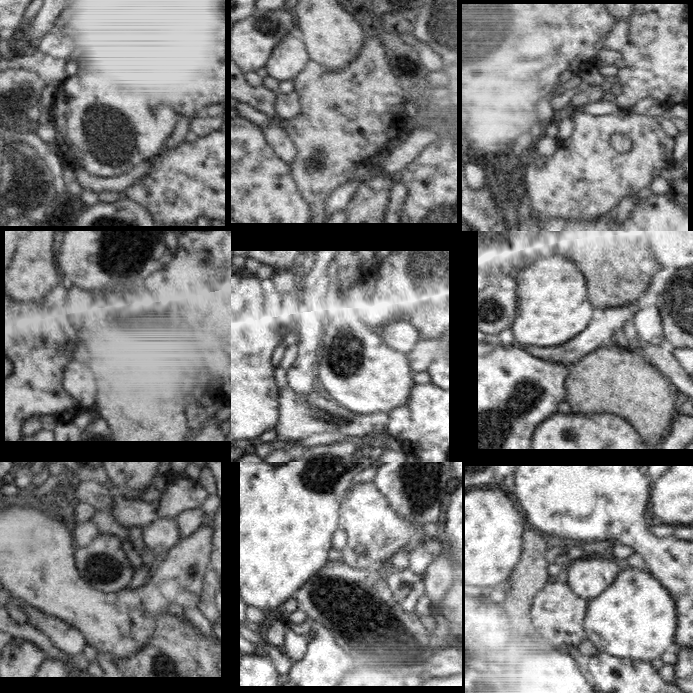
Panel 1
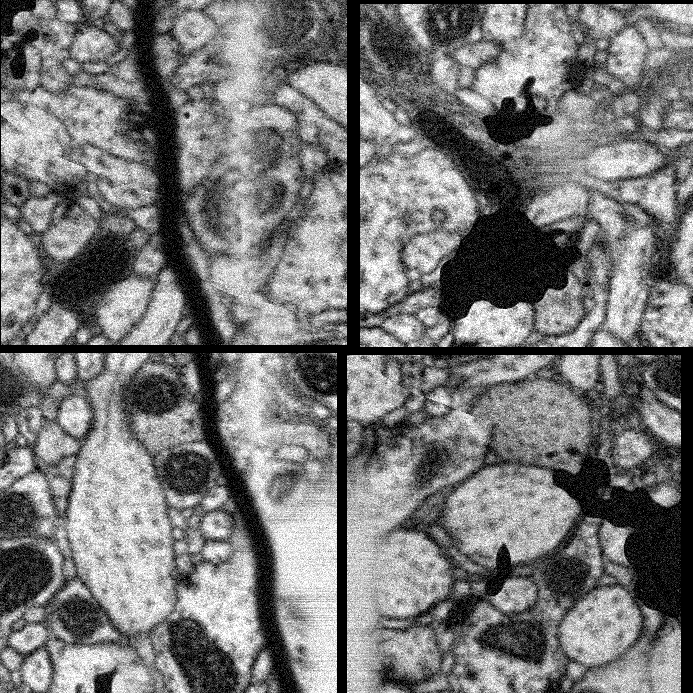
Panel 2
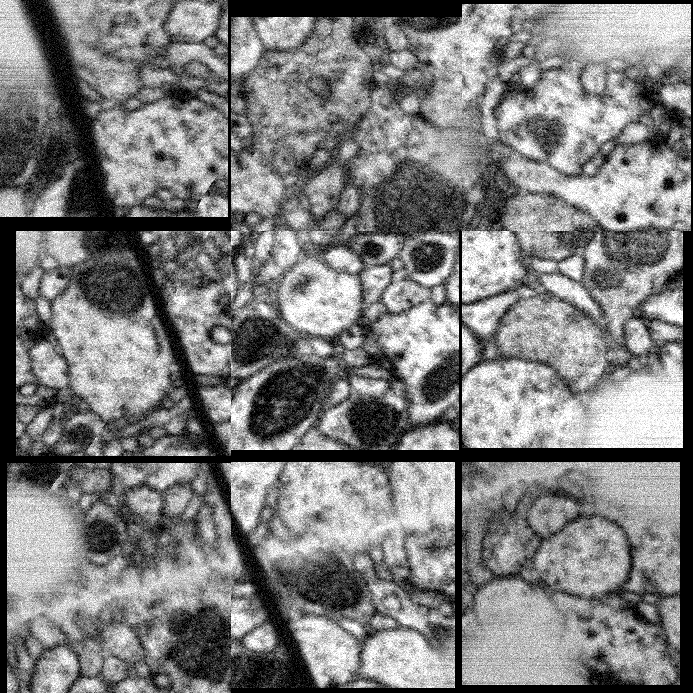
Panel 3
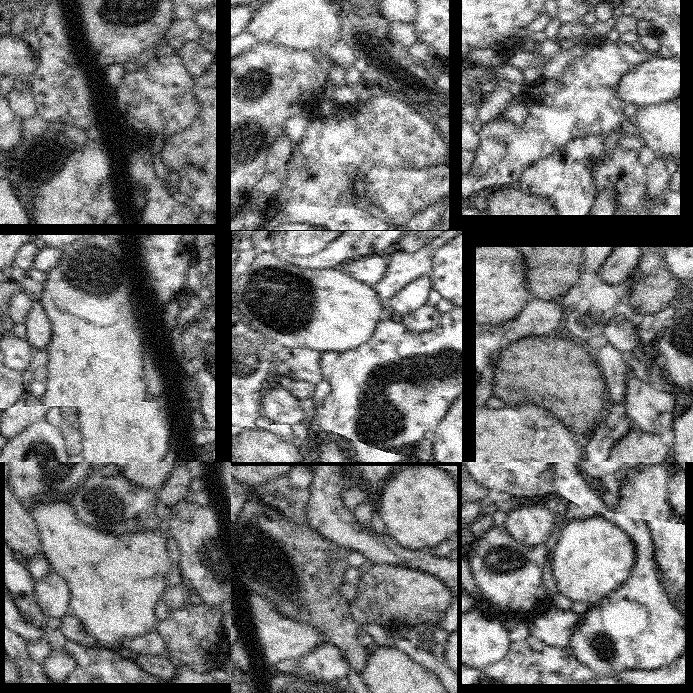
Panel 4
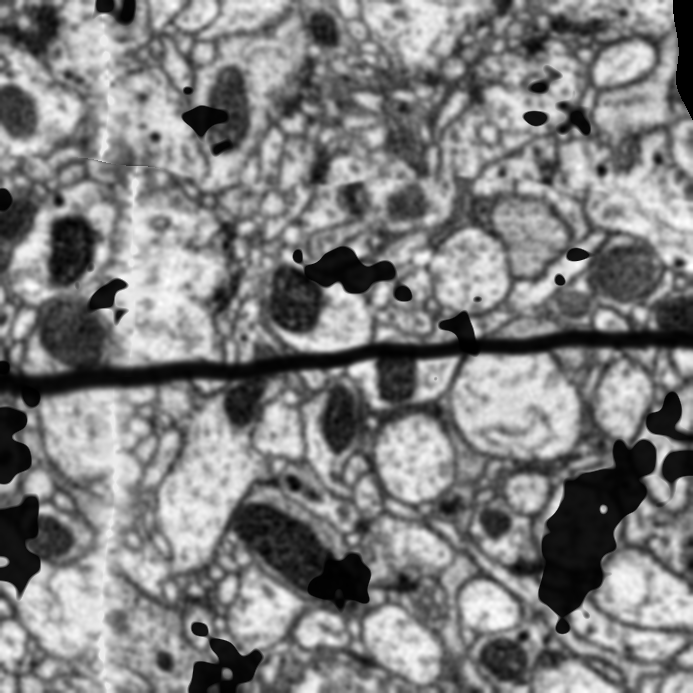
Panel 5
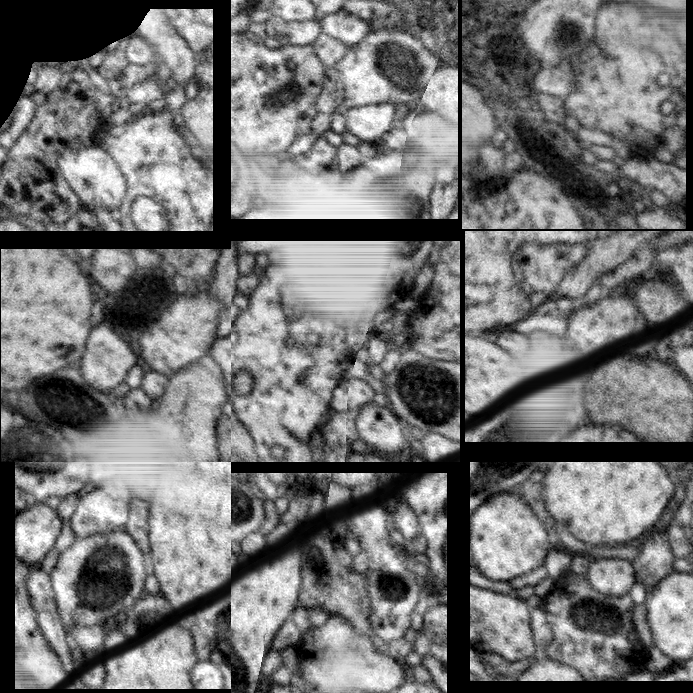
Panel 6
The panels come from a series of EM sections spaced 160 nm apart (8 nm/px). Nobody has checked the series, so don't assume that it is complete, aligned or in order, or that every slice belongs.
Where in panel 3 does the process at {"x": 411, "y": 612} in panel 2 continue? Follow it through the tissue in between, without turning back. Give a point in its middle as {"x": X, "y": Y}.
{"x": 432, "y": 487}

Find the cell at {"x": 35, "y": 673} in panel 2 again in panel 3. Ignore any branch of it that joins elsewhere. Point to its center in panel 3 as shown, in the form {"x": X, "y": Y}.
{"x": 58, "y": 667}

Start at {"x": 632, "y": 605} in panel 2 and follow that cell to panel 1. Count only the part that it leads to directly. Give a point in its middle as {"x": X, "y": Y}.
{"x": 636, "y": 618}

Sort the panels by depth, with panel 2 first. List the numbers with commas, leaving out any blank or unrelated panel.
2, 6, 4, 5, 1, 3

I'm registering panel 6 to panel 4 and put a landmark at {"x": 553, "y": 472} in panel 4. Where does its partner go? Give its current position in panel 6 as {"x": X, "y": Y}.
{"x": 670, "y": 530}

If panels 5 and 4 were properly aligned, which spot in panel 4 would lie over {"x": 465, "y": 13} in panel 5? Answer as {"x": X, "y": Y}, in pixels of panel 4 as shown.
{"x": 511, "y": 7}

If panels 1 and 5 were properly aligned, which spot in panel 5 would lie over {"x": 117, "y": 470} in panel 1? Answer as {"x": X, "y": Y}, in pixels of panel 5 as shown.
{"x": 63, "y": 426}

